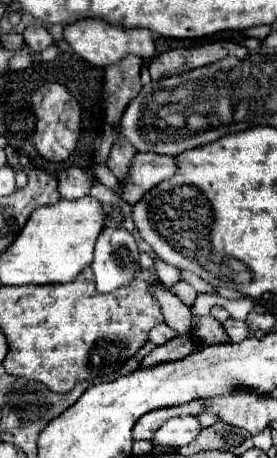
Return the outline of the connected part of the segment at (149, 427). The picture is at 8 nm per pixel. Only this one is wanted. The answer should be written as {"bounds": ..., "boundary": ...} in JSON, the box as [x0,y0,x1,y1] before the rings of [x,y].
{"bounds":[134,407,186,441],"boundary":[[[186,407],[182,409],[156,409],[154,413],[146,413],[146,417],[140,417],[134,425],[134,439],[144,439],[144,441],[150,441],[154,437],[154,431],[160,429],[160,425],[172,417],[172,415],[178,415],[178,413],[186,413]]]}

